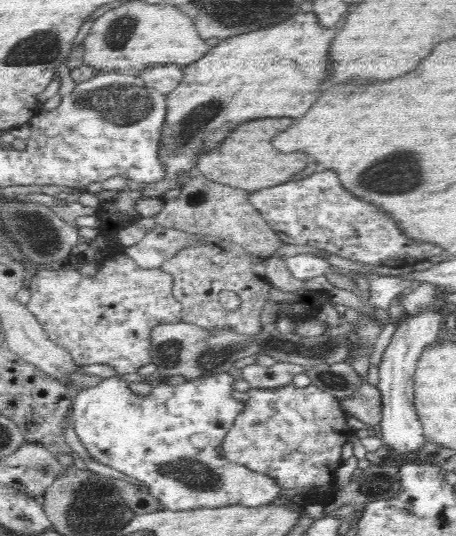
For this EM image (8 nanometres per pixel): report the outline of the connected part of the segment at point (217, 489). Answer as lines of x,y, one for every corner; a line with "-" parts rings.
230,372
215,373
213,376
189,379
180,385
163,382
148,396
139,396
117,374
103,379
94,387
75,390
70,415
71,431
81,439
91,458
139,480
165,509
184,511
229,505
256,507
271,503
277,501
282,489
273,477
267,473
255,473
247,467
235,466
222,456
222,440
237,416
245,410
245,402
233,399
231,395
235,381

